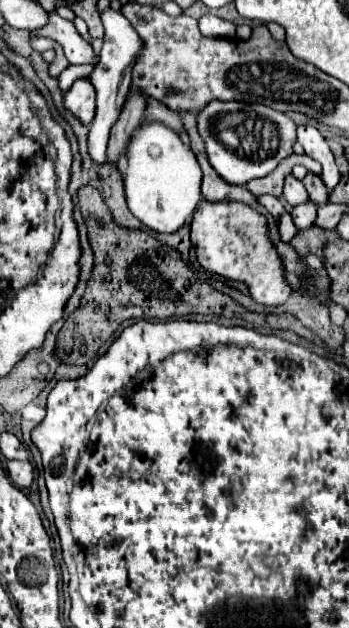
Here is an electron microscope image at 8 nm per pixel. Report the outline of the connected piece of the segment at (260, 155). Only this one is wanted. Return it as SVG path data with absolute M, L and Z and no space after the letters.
M212 101L202 111L196 113L198 133L206 145L206 157L214 171L232 185L246 185L250 179L264 177L270 173L284 157L292 155L292 143L296 141L296 123L284 113L274 111L272 107L260 103L240 103L240 101Z

